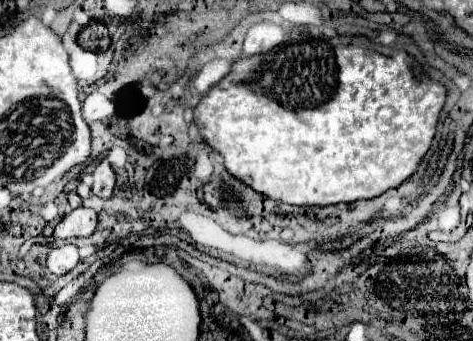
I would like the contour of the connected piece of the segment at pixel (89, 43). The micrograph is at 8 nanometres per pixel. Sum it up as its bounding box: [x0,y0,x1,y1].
[80,19,110,51]

